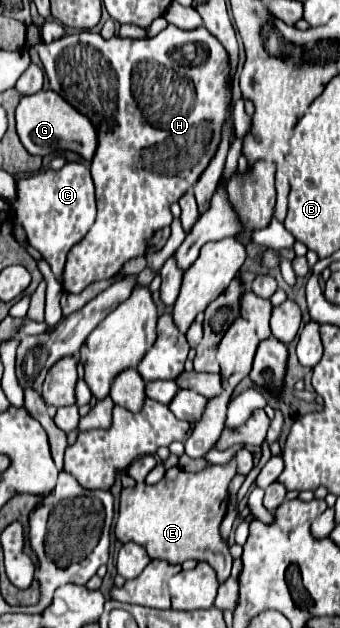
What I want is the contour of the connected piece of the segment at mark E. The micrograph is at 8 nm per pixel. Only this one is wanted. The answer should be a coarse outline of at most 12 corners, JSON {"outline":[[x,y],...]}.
{"outline":[[235,460],[119,494],[117,542],[151,560],[209,562],[231,554],[219,524]]}

